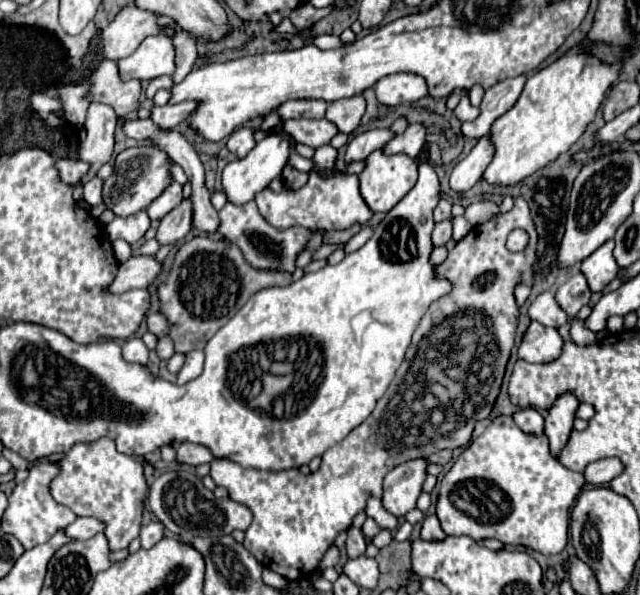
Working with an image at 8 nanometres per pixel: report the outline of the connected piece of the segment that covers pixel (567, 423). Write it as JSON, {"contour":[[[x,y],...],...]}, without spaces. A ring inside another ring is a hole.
{"contour":[[[565,394],[555,400],[555,404],[545,416],[545,436],[549,438],[549,450],[555,460],[559,458],[559,452],[563,452],[563,448],[567,446],[569,434],[573,430],[577,404],[579,400],[573,394]]]}

